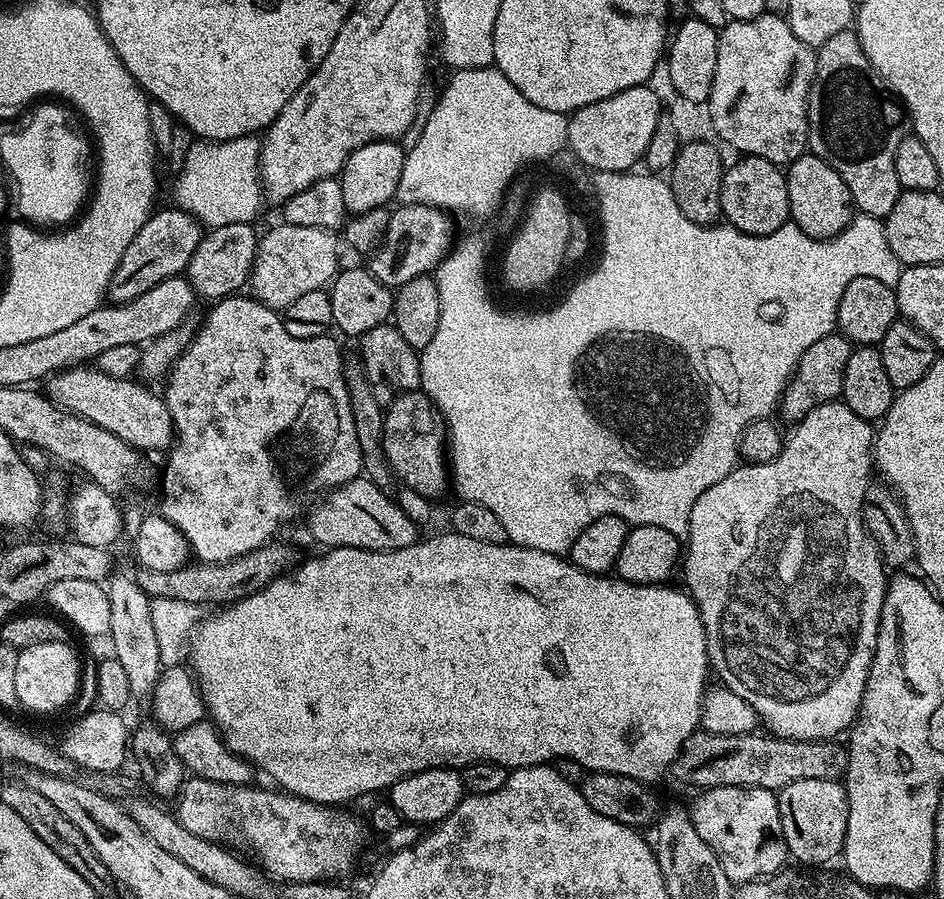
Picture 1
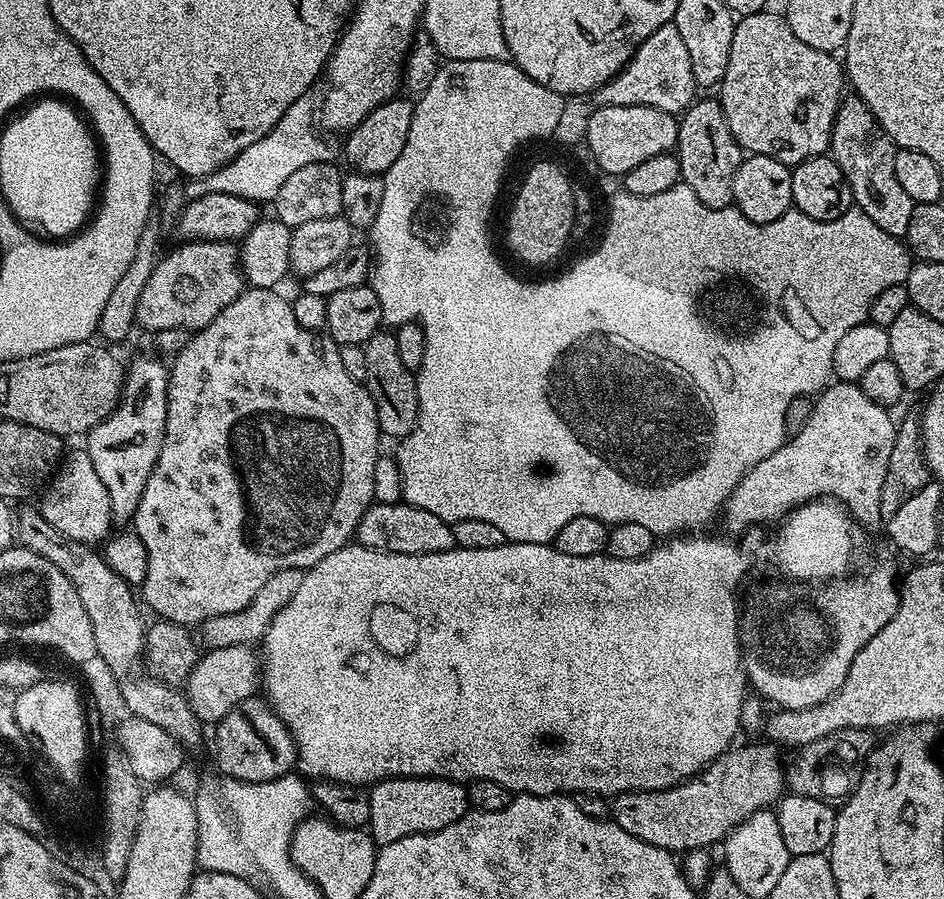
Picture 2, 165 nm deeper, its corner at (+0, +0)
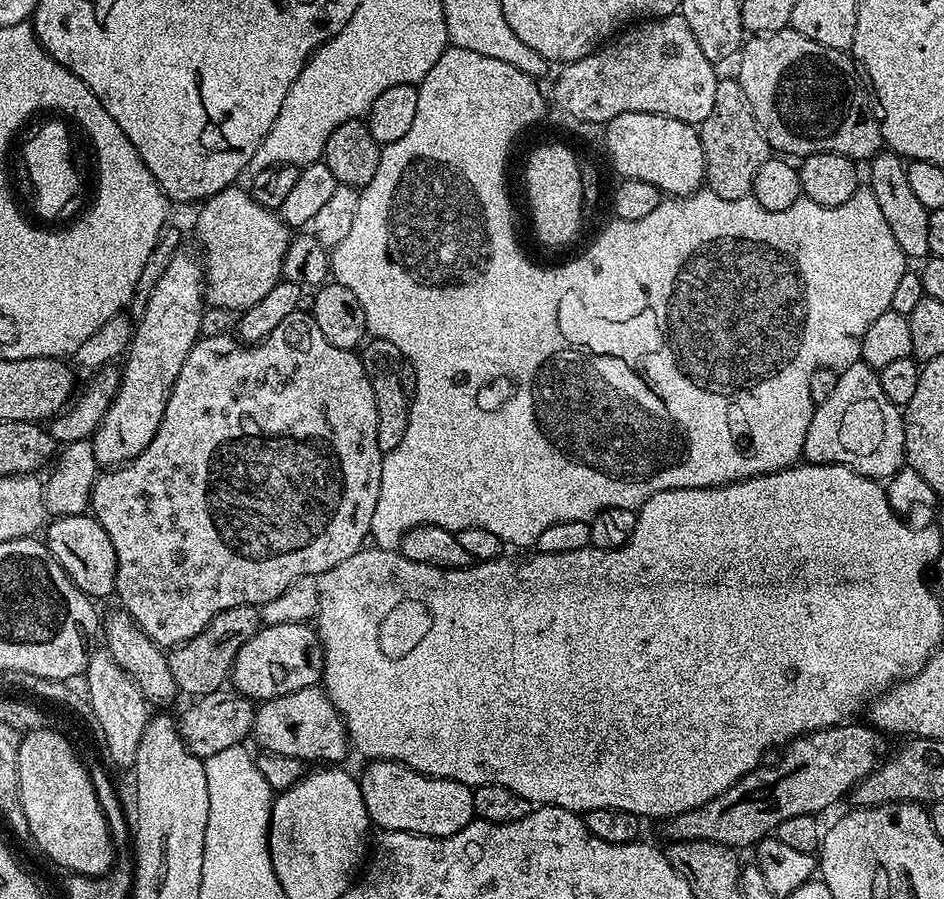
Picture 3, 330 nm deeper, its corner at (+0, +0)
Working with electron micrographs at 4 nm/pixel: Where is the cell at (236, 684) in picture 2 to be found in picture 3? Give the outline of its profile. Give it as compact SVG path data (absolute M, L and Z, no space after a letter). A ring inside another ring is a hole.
M270 624L261 627L238 650L230 684L253 702L273 700L294 690L315 688L324 674L324 648L317 629L307 624Z

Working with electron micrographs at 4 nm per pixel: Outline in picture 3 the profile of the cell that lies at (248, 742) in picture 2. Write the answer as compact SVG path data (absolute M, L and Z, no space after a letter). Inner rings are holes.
M317 686L315 688L303 688L302 690L294 690L290 694L282 694L278 698L274 698L273 700L263 701L256 708L256 717L254 718L254 722L252 723L251 735L256 736L256 740L261 745L259 746L265 752L271 752L274 756L289 756L290 758L298 758L299 760L303 760L305 762L311 762L311 760L320 760L316 762L323 762L328 766L336 766L341 762L340 760L344 760L348 756L348 752L350 753L350 741L348 738L348 731L346 730L346 726L344 725L344 720L340 716L340 711L334 706L334 702L331 698L328 697L328 693L324 691L323 687Z

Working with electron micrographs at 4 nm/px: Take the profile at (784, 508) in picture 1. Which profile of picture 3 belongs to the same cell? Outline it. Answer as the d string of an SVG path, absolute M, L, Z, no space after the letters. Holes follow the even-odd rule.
M857 362L849 364L839 373L838 386L834 386L834 394L830 394L826 402L815 405L810 430L806 430L803 459L810 464L847 464L858 474L881 482L887 481L905 467L904 417L901 409L892 404L890 398L886 398L886 394L882 394L882 382L877 369Z

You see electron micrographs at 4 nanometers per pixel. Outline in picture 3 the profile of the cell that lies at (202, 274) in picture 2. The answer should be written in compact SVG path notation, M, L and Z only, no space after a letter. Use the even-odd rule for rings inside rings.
M233 186L222 190L218 194L214 194L209 200L203 201L199 205L200 213L196 216L196 240L200 243L199 251L202 253L202 263L204 266L204 275L206 277L206 300L211 307L225 308L234 313L242 313L250 306L254 306L254 302L262 302L262 298L266 298L266 294L270 294L270 290L274 290L274 286L279 284L284 271L284 259L286 258L286 250L289 242L292 241L293 233L287 224L280 219L279 215L273 209L263 208L258 202L254 202L251 191L247 187Z

